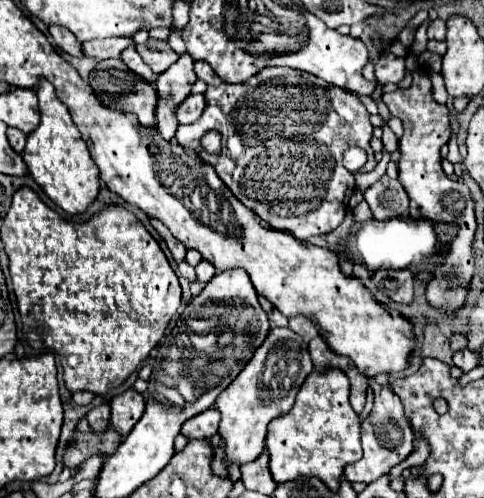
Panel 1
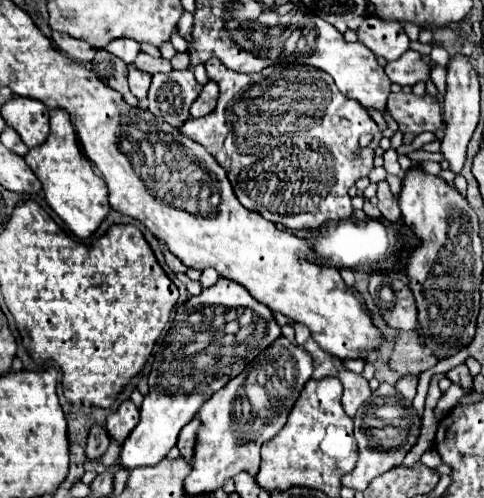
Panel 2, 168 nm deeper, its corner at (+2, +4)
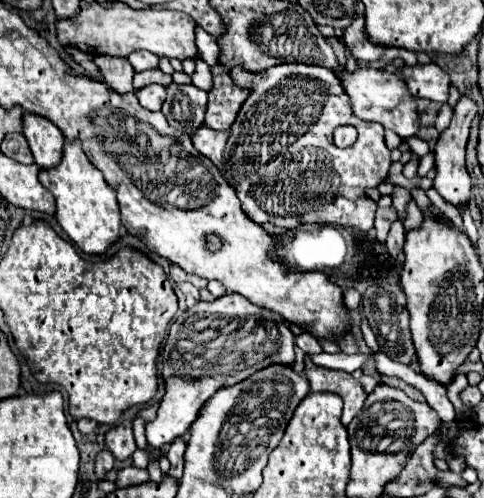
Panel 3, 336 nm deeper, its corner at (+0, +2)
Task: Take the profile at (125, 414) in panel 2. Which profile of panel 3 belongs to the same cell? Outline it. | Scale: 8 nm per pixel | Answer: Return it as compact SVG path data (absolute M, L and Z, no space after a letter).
M124 422L120 426L114 426L106 432L106 448L116 456L120 462L130 458L132 452L136 450L134 434L132 434L132 424Z

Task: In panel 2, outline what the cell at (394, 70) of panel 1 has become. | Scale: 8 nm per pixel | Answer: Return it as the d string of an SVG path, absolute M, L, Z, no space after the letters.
M406 50L398 60L388 62L384 68L386 76L400 84L400 86L412 86L416 82L426 82L428 80L428 64L420 60L420 54L414 50Z

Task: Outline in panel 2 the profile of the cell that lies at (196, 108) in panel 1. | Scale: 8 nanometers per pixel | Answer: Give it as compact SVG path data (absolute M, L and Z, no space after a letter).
M208 82L202 88L200 98L196 98L196 102L190 106L190 114L194 118L200 118L200 116L210 114L216 108L216 100L218 100L218 86L216 86L216 82Z

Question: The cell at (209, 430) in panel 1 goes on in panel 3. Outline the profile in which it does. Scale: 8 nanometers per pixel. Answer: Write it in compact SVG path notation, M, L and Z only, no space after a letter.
M176 438L170 448L168 448L168 454L166 458L170 460L170 470L168 470L168 476L174 478L176 482L182 478L182 468L184 468L184 450L186 450L186 442L182 438Z

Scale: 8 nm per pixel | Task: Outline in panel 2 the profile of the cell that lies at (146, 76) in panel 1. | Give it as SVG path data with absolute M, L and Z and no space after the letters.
M128 64L128 84L130 84L130 90L136 98L140 98L140 100L146 98L150 80L152 80L150 74L144 74L142 70L136 70L136 66Z

